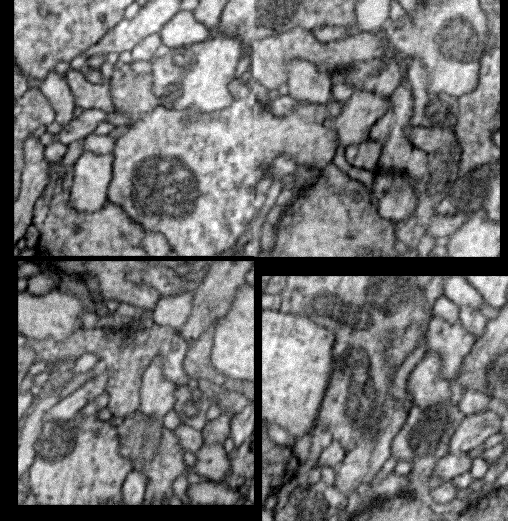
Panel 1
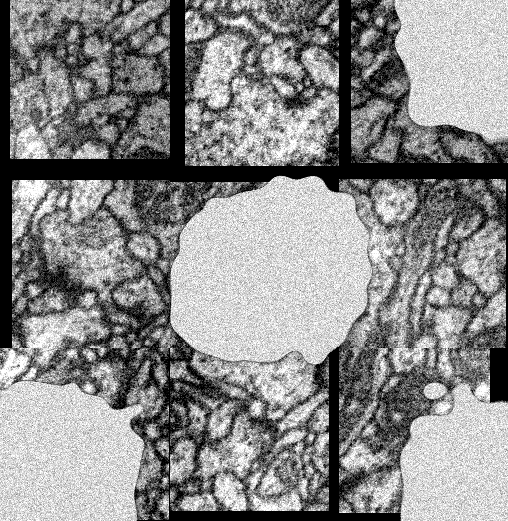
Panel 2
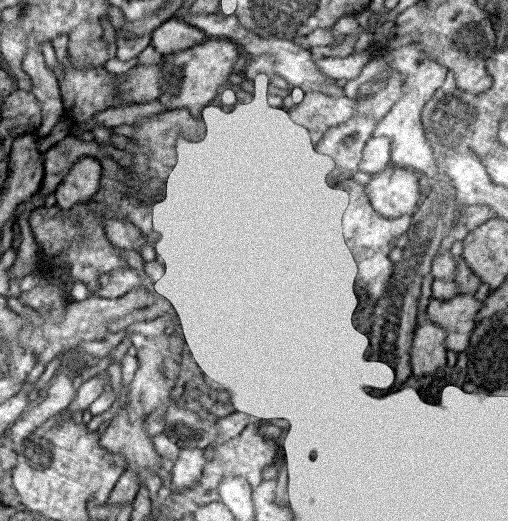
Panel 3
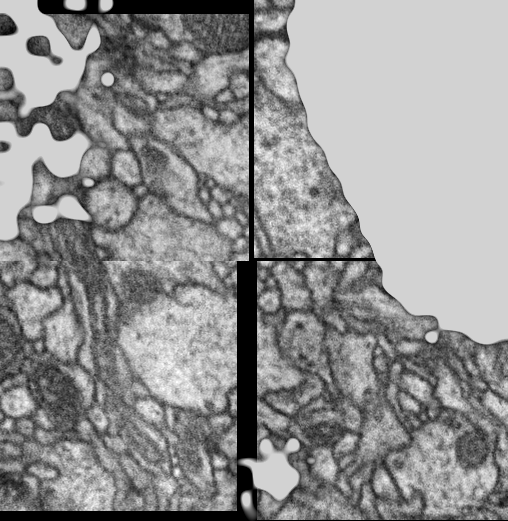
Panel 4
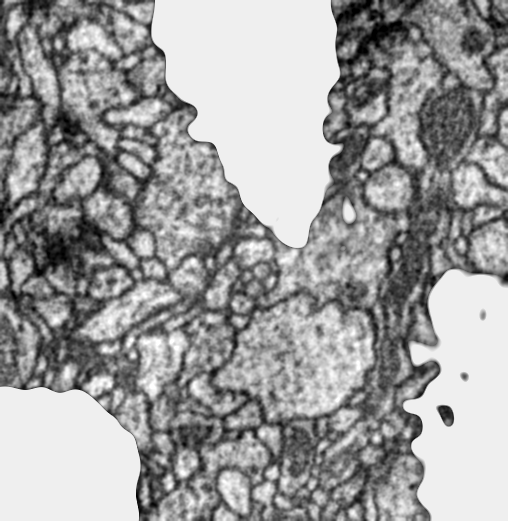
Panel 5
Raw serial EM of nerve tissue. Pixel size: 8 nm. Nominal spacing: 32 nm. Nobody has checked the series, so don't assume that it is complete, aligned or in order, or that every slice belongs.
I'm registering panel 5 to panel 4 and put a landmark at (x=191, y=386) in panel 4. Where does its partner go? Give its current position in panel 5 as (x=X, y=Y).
(x=299, y=397)

